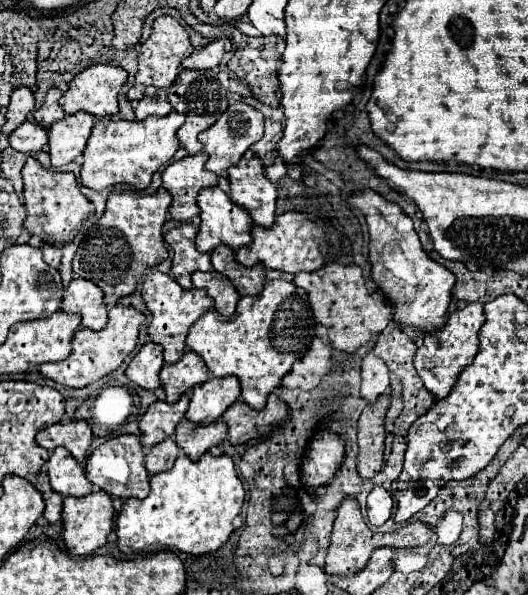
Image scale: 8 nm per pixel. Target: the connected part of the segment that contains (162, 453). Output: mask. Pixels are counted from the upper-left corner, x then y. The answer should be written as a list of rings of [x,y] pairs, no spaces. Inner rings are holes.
[[[166,438],[166,442],[160,442],[158,446],[152,446],[146,454],[146,470],[150,474],[158,474],[164,470],[170,470],[174,466],[174,460],[178,458],[178,446],[172,438]]]

